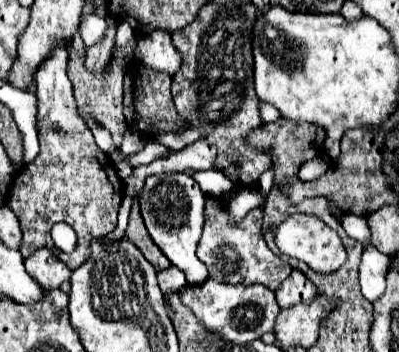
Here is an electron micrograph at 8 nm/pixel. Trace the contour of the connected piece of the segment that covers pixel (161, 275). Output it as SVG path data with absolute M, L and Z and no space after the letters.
M172 265L168 269L158 271L157 279L159 283L159 287L164 293L165 299L165 308L168 316L171 318L174 312L171 310L167 295L172 291L177 291L180 287L183 287L187 284L186 277L184 273L179 270L176 266Z

